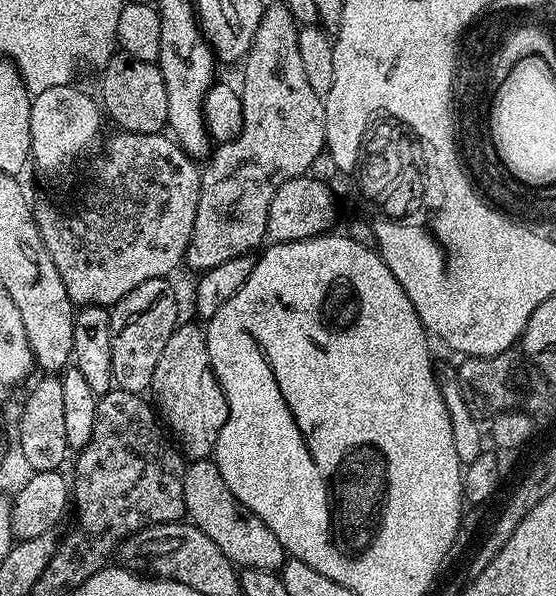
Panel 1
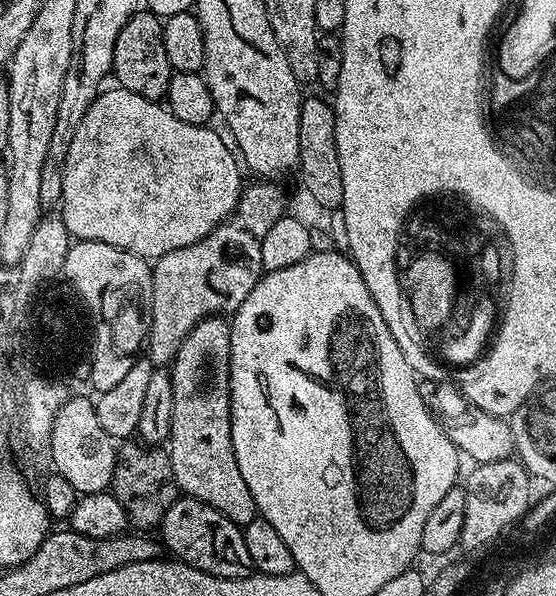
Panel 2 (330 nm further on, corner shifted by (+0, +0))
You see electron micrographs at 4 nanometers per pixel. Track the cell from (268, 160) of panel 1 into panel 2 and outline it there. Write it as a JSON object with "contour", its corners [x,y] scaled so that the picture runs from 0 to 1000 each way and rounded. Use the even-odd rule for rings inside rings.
{"contour":[[[460,305],[437,317],[432,337],[424,341],[424,351],[401,376],[371,399],[349,406],[342,413],[327,413],[320,419],[306,419],[286,430],[272,445],[273,480],[270,485],[270,508],[264,529],[270,535],[263,544],[263,597],[275,612],[302,614],[317,602],[317,589],[335,567],[335,560],[356,540],[374,535],[378,530],[415,527],[424,522],[435,507],[442,507],[442,493],[457,487],[457,480],[468,470],[475,448],[471,446],[471,399],[500,366],[513,361],[511,322],[496,305]]]}

